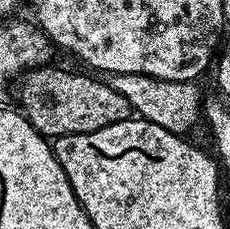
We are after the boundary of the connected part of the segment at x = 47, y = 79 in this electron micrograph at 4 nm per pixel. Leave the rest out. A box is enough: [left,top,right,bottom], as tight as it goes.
[18,64,132,140]

